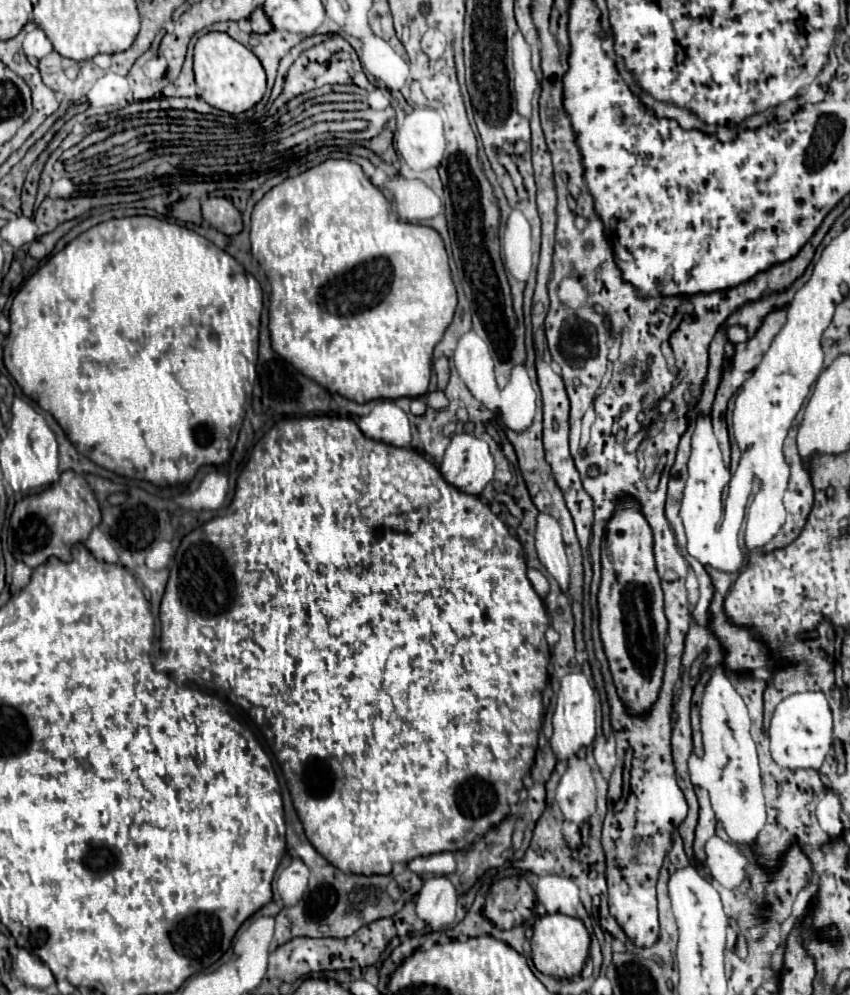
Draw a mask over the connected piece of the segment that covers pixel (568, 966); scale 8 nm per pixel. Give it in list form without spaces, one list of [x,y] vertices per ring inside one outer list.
[[[546,914],[546,916],[536,918],[532,929],[530,957],[534,966],[542,974],[548,974],[548,976],[554,976],[554,978],[572,978],[572,976],[578,976],[582,972],[584,962],[588,958],[590,934],[578,918],[564,916],[564,914]]]

